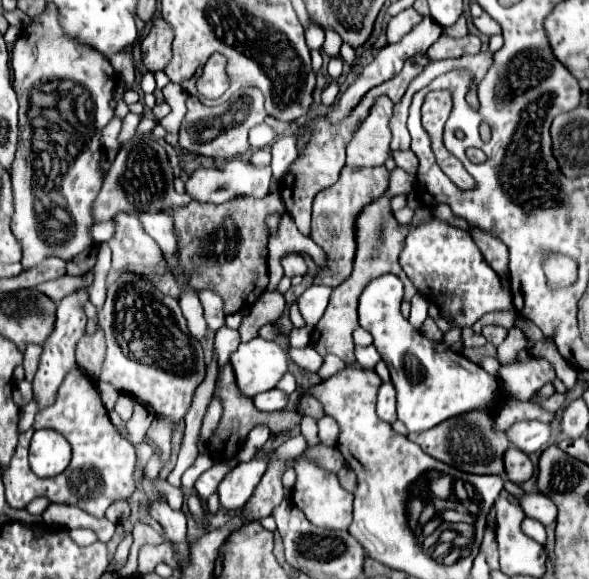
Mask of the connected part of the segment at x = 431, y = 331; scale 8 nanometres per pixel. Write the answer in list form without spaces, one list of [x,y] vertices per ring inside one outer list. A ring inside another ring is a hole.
[[[427,318],[427,320],[423,322],[423,326],[421,326],[421,334],[423,334],[425,338],[433,340],[433,342],[439,342],[439,340],[443,338],[443,332],[437,328],[437,324],[435,324],[433,318]]]

